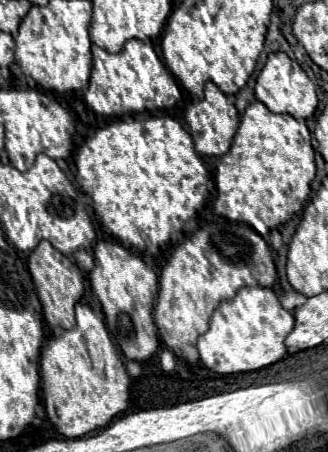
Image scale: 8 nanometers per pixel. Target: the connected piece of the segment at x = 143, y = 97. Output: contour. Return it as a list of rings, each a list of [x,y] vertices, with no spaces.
[[[130,39],[120,53],[108,53],[98,45],[92,45],[94,67],[90,75],[90,89],[86,89],[86,103],[100,115],[124,115],[144,113],[158,109],[172,109],[182,97],[176,79],[166,65],[158,59],[156,51],[144,41]]]

